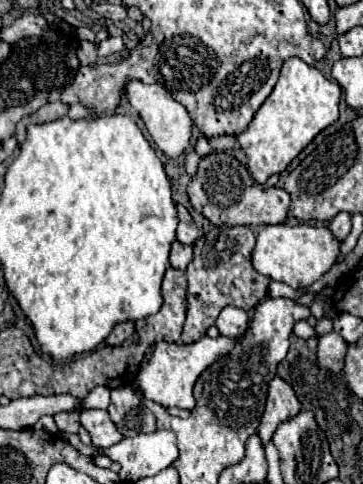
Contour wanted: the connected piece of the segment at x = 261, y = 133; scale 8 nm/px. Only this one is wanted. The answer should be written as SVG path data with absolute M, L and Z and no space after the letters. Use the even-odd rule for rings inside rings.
M291 58L283 64L277 86L271 96L263 102L263 106L253 116L247 130L235 140L247 154L249 174L265 184L269 176L281 174L291 160L327 126L335 124L339 118L339 102L341 88L339 84L327 80L317 68L307 66L299 58Z

